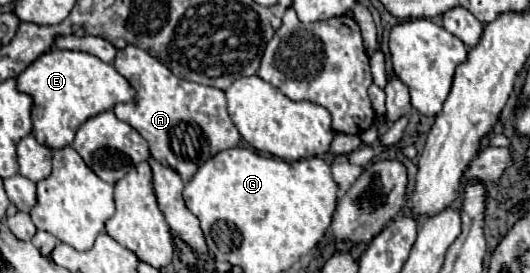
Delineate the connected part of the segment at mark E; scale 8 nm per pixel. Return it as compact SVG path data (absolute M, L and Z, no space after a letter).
M52 49L40 55L18 75L16 81L18 91L34 97L32 133L36 135L36 141L48 149L64 149L66 145L72 145L78 127L86 119L110 111L116 103L130 101L136 95L134 87L114 69L114 65L100 61L90 53L66 49Z

